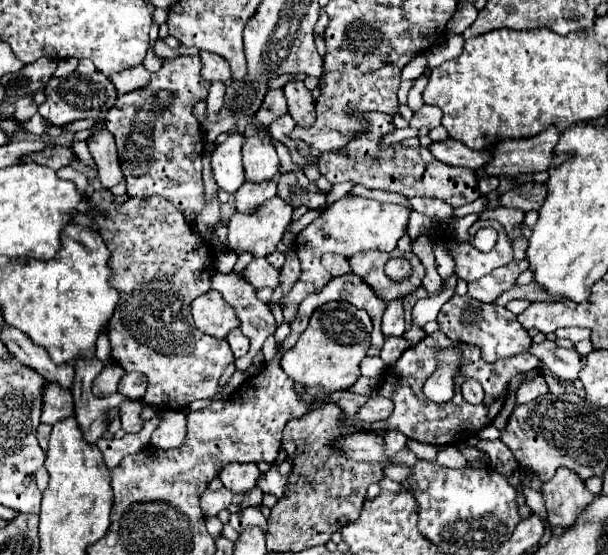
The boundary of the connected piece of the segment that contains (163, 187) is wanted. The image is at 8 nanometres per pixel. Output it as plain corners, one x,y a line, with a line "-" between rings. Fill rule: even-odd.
199,56
164,58
162,68
152,74
150,86
146,84
146,88
138,88
138,92
120,94
116,104
106,114
106,130
116,140
128,196
148,198
152,194
158,194
168,202
172,202
180,212
190,210
196,216
206,206
206,192
204,192
202,164
200,164
202,150
204,150
204,136
200,130
200,122
192,114
192,106
198,100
204,100
210,88
210,82
206,82
200,74
201,68
202,62

